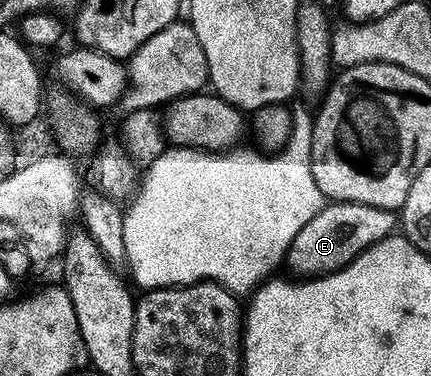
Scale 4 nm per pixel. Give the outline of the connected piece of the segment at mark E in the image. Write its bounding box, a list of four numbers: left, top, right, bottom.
[286,202,398,277]

